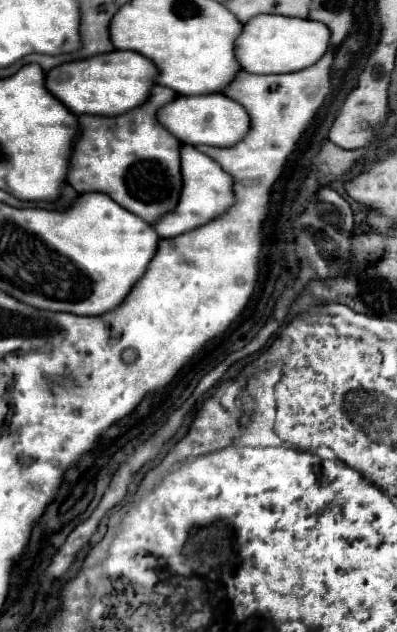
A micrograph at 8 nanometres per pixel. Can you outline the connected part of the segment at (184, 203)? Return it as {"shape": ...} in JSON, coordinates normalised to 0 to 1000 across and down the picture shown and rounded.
{"shape":[[[461,229],[461,312],[451,318],[451,331],[431,337],[431,343],[411,343],[401,356],[385,356],[390,366],[421,378],[421,375],[446,375],[456,369],[486,366],[562,337],[572,337],[592,324],[592,302],[587,302],[587,280],[562,271],[547,255],[521,248],[516,242],[496,239],[486,229]]]}

